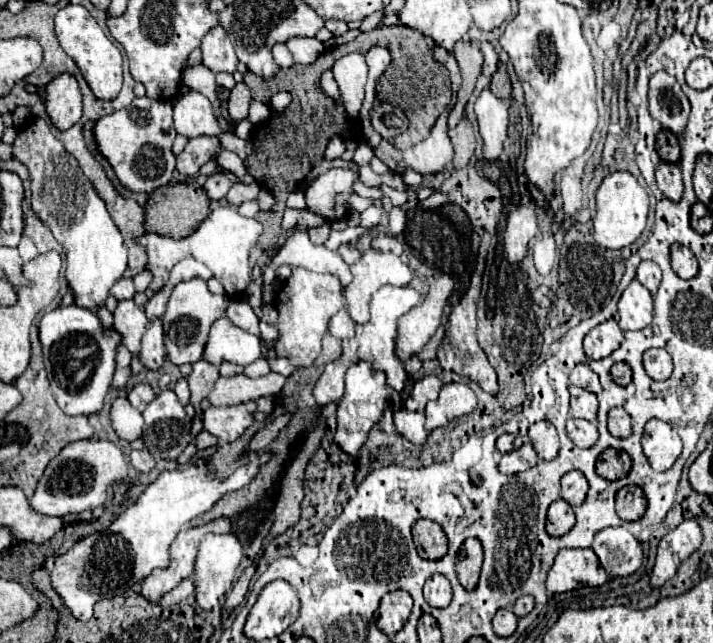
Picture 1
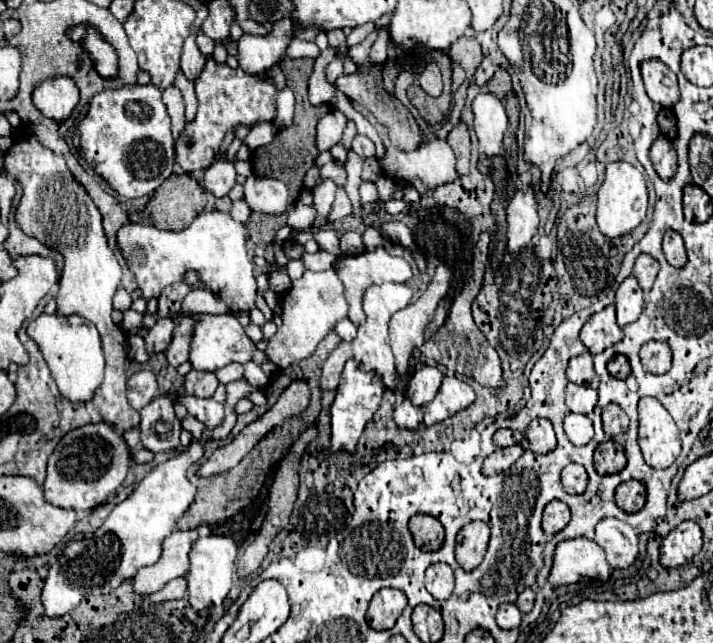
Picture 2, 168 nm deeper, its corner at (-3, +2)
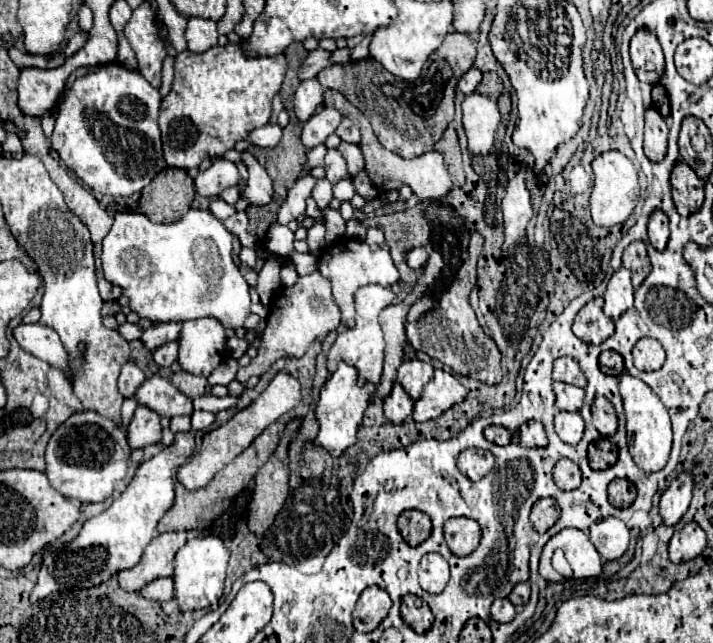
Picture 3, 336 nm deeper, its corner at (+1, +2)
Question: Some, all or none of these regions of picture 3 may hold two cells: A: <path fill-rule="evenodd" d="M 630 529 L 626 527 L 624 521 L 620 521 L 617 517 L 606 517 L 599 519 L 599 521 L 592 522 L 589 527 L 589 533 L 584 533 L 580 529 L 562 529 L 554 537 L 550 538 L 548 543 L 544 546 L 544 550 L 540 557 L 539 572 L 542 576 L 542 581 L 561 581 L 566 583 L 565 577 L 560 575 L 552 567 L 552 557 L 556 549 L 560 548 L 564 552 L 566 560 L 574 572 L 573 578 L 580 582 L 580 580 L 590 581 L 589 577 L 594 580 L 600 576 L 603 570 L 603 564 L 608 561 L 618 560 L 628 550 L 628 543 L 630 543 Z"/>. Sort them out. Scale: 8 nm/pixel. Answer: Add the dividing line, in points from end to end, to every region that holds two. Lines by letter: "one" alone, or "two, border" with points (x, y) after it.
A: two, border (587, 533), (589, 541), (604, 562)

